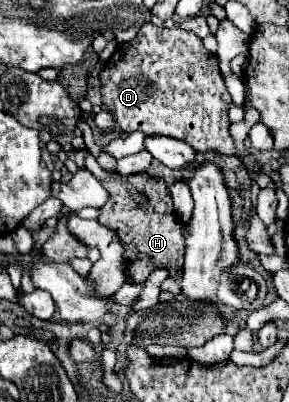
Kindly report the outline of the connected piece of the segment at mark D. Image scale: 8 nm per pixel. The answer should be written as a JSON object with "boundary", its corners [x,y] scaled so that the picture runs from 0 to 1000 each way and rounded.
{"boundary":[[[498,60],[450,109],[408,109],[388,144],[367,154],[353,184],[346,184],[346,234],[353,259],[374,269],[374,279],[394,294],[388,323],[450,333],[457,323],[491,323],[498,333],[561,333],[609,348],[630,348],[657,358],[678,378],[713,373],[754,373],[761,383],[810,383],[810,353],[796,343],[789,313],[789,264],[803,254],[775,194],[754,169],[754,149],[740,134],[727,134],[699,100],[671,80],[644,75],[581,75],[533,60]]]}

